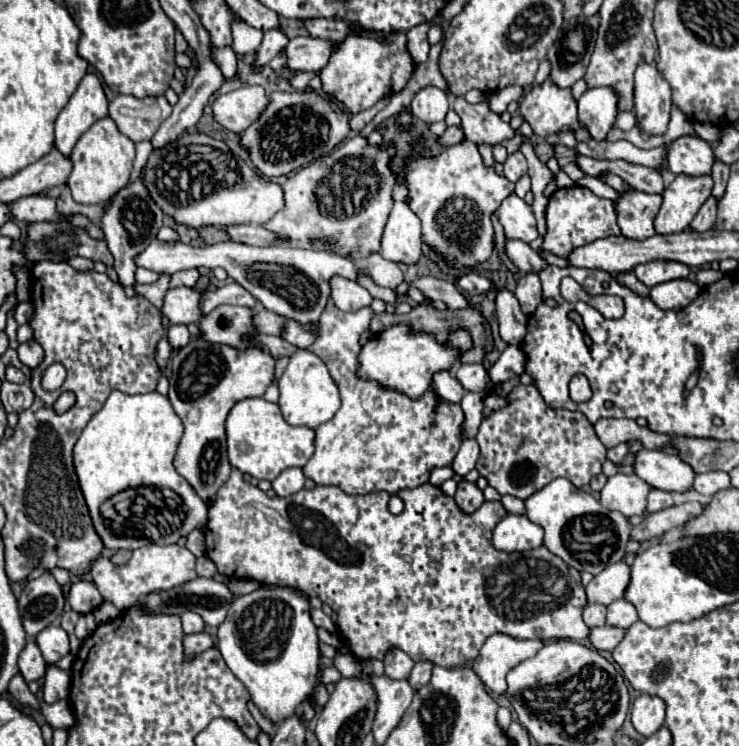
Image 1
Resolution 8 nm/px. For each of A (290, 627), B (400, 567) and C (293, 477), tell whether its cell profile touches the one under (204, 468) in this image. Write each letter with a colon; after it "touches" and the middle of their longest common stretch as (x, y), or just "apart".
A: apart
B: touches (221, 485)
C: apart

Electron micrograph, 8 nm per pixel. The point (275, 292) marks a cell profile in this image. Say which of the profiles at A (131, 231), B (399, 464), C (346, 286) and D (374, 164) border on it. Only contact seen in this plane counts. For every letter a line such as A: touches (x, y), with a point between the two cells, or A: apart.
A: touches (141, 251)
B: touches (322, 311)
C: touches (336, 276)
D: touches (321, 248)

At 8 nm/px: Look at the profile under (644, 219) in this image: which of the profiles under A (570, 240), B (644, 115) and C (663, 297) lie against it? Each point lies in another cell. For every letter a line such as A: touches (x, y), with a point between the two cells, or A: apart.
A: touches (616, 218)
B: apart
C: apart

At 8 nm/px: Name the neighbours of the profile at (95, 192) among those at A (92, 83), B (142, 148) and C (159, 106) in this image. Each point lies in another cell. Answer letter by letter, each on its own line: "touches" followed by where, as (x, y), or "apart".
A: touches (85, 131)
B: touches (132, 163)
C: touches (119, 129)

